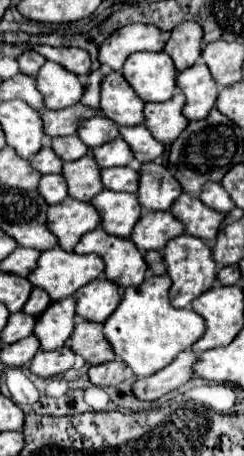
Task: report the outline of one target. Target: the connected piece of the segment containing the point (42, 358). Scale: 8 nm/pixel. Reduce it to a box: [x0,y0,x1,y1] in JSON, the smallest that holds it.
[29,346,75,378]

